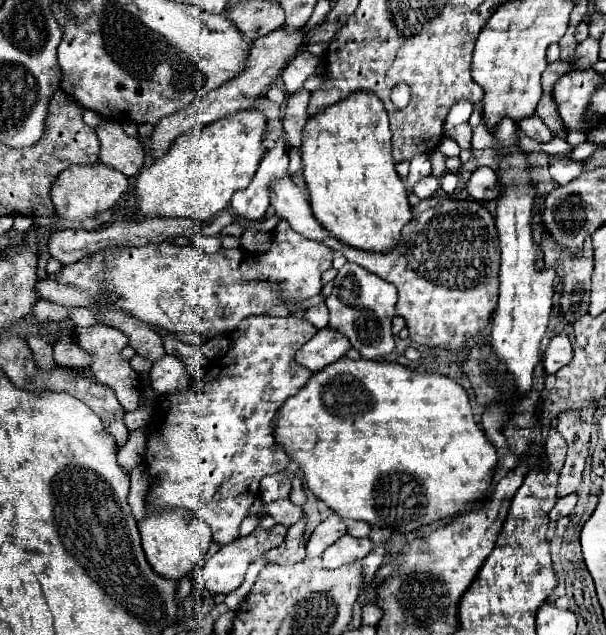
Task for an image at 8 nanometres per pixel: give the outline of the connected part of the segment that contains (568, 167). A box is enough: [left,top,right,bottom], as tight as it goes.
[550,158,582,186]

